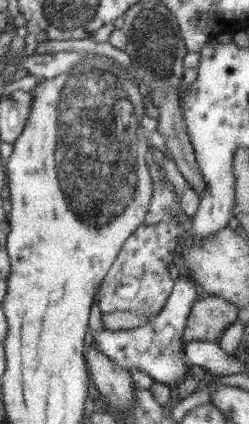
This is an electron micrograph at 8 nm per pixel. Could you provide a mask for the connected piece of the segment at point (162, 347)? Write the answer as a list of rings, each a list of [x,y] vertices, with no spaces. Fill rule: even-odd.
[[[179,275],[174,280],[171,294],[161,312],[151,317],[145,326],[129,330],[90,331],[90,336],[87,339],[94,342],[103,354],[114,360],[121,368],[125,370],[138,368],[151,376],[154,382],[160,382],[167,386],[179,386],[185,380],[185,374],[187,374],[190,365],[184,357],[182,339],[185,336],[186,323],[196,296],[197,292],[191,276]]]

